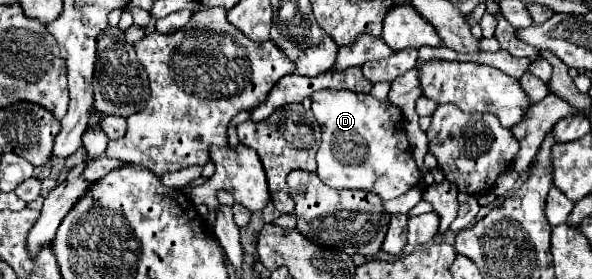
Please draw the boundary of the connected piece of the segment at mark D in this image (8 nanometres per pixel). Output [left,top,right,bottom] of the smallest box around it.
[311,91,419,201]

